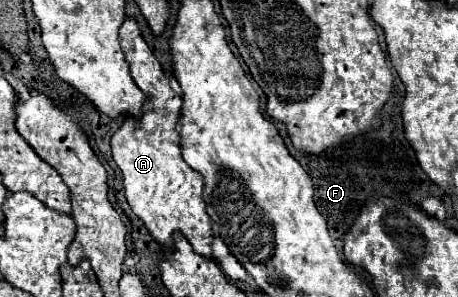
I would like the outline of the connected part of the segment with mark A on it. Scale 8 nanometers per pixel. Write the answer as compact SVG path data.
M125 19L119 31L121 49L131 67L131 77L145 93L143 115L139 119L127 117L127 121L115 131L111 139L113 159L123 175L125 197L131 211L149 229L149 235L165 247L173 245L173 233L181 231L191 243L193 251L201 257L211 257L213 229L211 219L203 203L203 177L195 173L181 157L181 137L177 133L177 121L181 111L181 97L171 89L159 61L141 37L139 25L133 19Z

